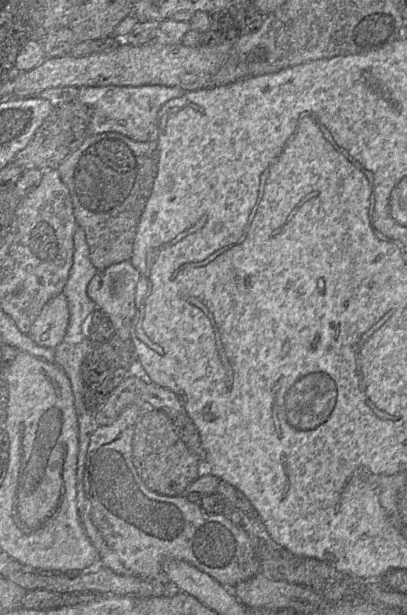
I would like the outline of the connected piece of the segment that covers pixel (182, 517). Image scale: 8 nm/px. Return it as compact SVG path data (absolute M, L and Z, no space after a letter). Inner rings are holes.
M131 404L128 405L116 418L116 420L105 426L99 426L91 435L90 442L87 448L87 454L84 465L84 473L83 473L83 488L84 492L90 501L91 504L91 520L102 536L103 540L107 544L107 546L114 551L123 565L131 572L132 575L139 576L144 579L154 579L164 577L162 574L162 563L167 559L176 559L186 561L199 570L207 573L215 580L217 580L220 584L225 586L228 589L234 591L234 586L242 581L245 581L258 573L260 573L260 561L255 551L255 539L253 539L250 534L241 526L236 526L231 521L229 521L222 513L219 514L209 514L206 513L199 503L194 503L187 500L182 495L178 496L168 496L156 493L150 490L142 481L140 476L138 475L132 461L132 440L134 435L134 430L137 421L139 420L141 414L143 412L142 404Z

